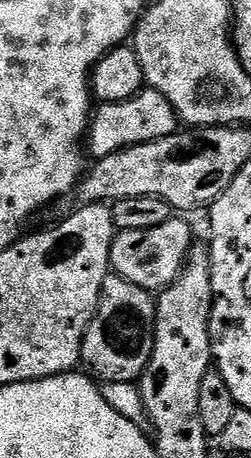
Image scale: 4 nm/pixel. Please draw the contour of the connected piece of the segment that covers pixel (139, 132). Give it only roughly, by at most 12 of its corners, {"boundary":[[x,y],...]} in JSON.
{"boundary":[[153,88],[100,104],[93,157],[175,136],[176,112]]}

